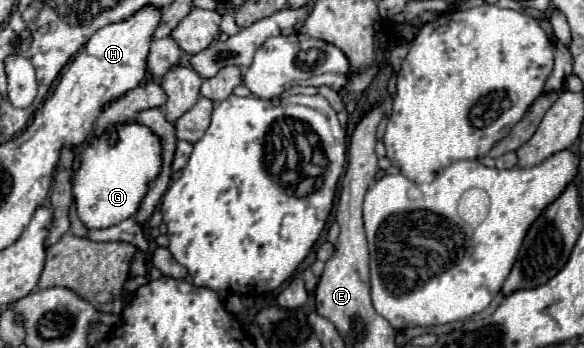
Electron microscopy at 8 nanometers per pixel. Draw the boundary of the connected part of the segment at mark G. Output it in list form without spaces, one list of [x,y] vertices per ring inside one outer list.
[[[139,123],[119,125],[117,141],[113,145],[107,143],[107,135],[91,137],[89,145],[81,151],[81,165],[73,175],[73,197],[75,197],[79,219],[87,227],[101,229],[101,227],[111,227],[133,217],[135,211],[139,209],[143,195],[147,193],[149,183],[159,175],[159,171],[161,171],[161,143],[145,125],[139,125]]]

